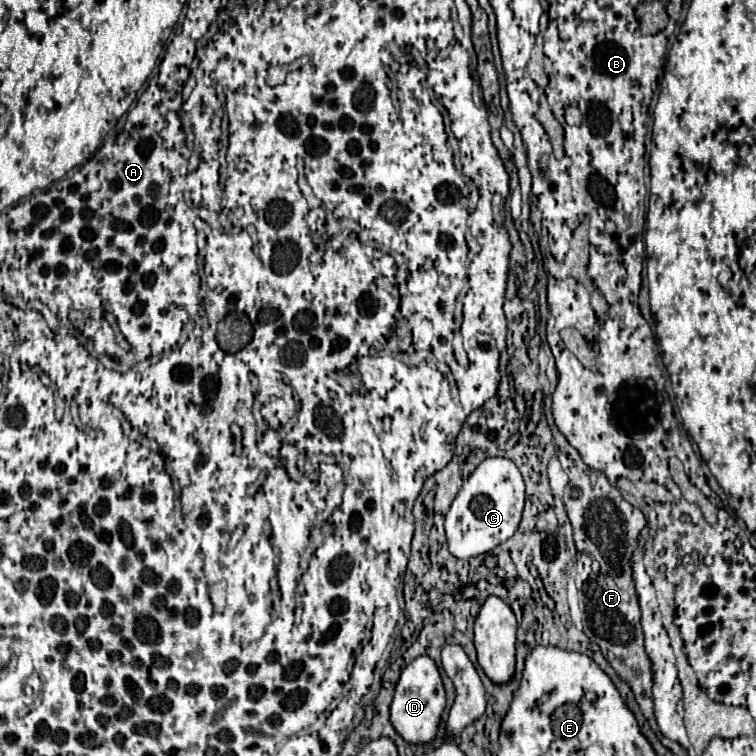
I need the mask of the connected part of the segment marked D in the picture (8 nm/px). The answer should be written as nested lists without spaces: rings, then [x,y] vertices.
[[[419,656],[403,672],[395,688],[391,704],[391,722],[395,730],[409,744],[429,744],[441,724],[441,714],[445,710],[445,686],[439,674],[439,668],[429,656]]]

